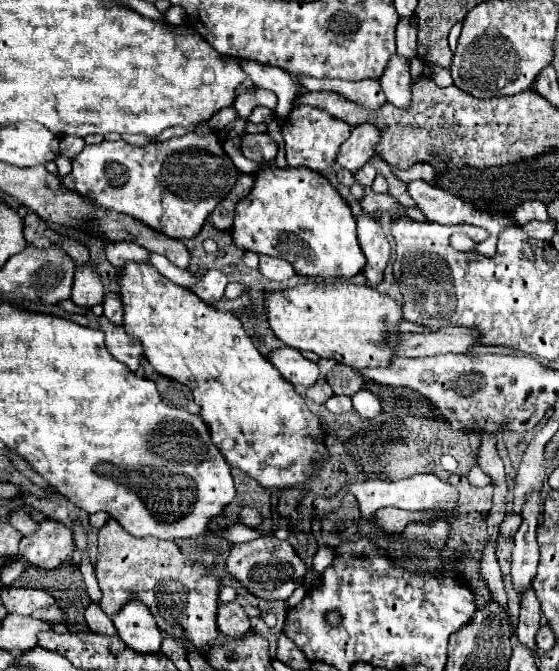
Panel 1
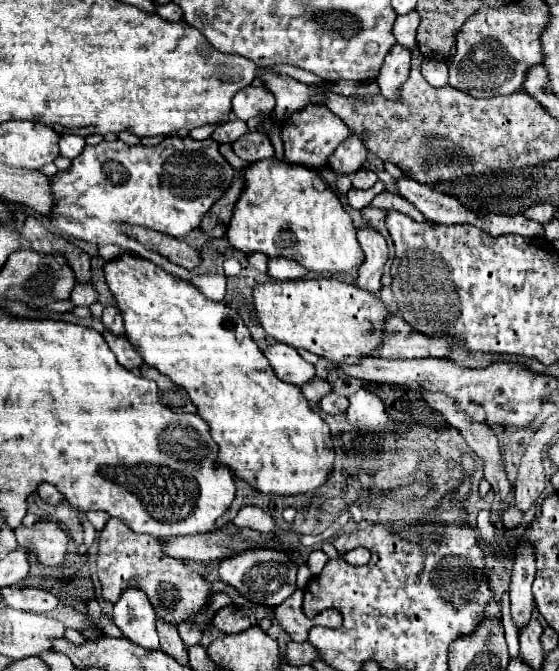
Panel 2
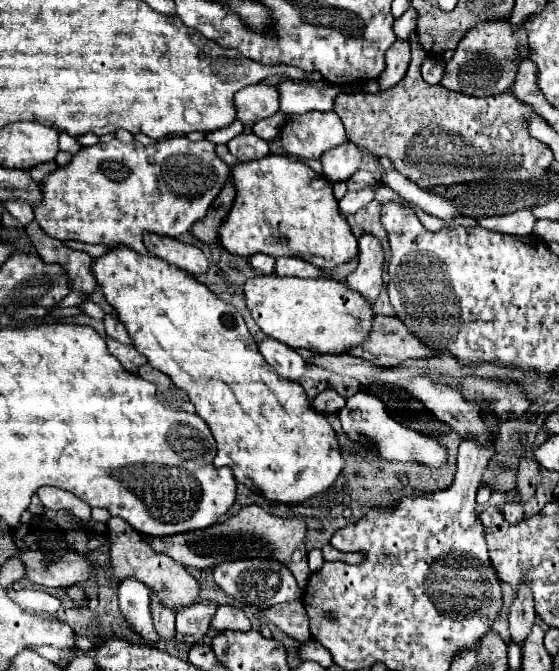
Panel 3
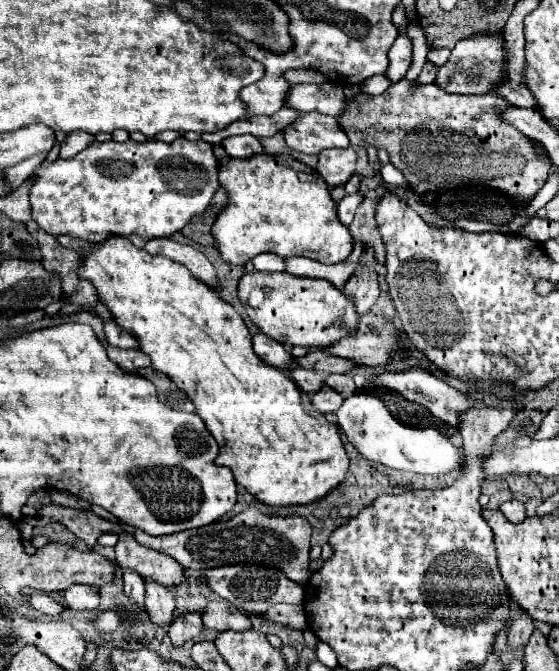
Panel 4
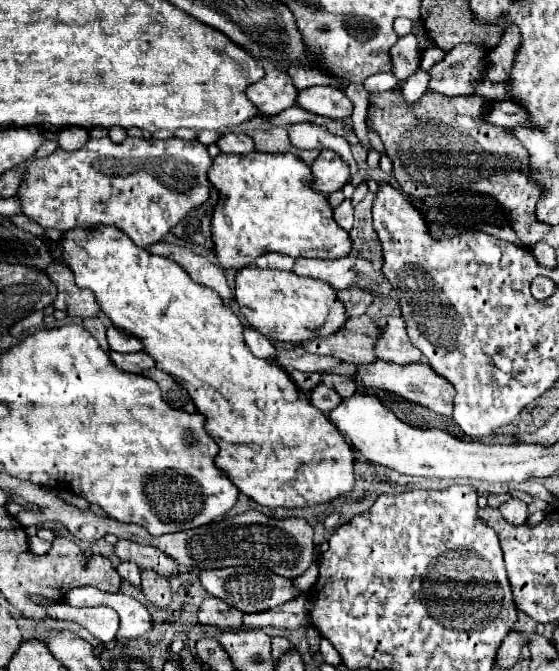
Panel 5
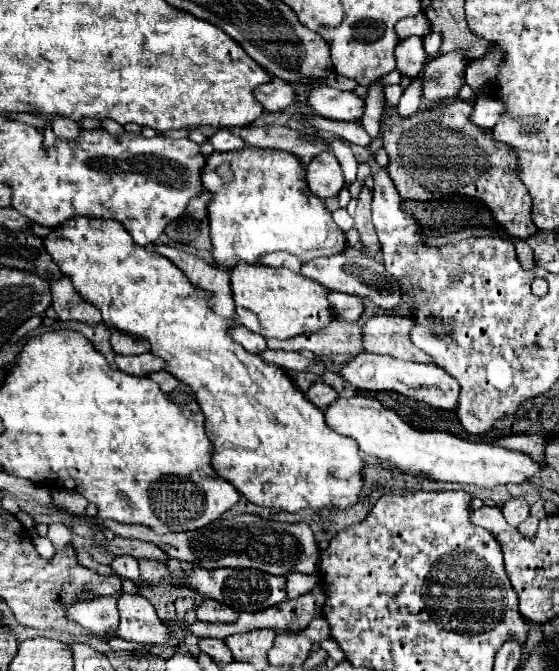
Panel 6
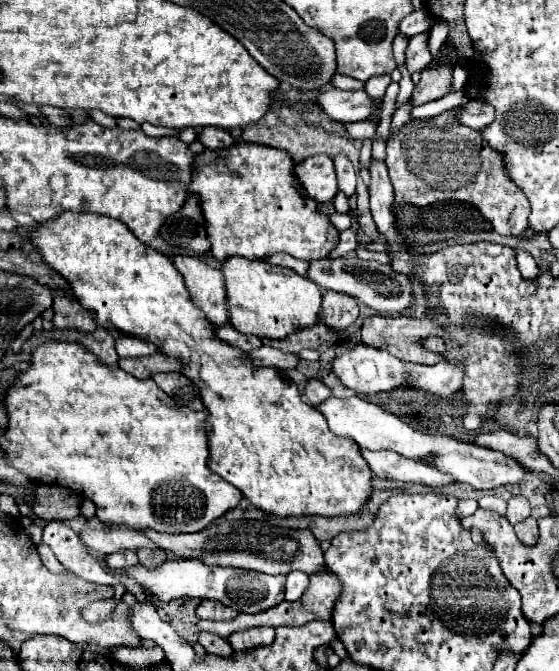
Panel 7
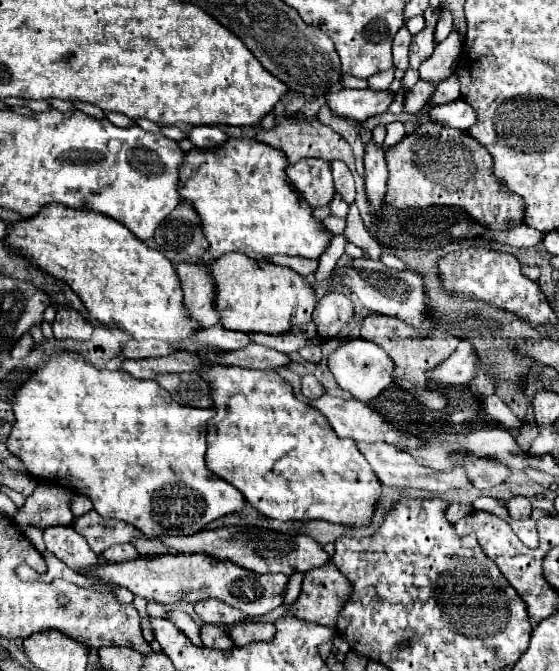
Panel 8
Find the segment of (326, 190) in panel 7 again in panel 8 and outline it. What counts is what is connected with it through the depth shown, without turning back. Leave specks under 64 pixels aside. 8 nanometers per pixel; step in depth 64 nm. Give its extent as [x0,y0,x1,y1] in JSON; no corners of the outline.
[286,158,334,208]

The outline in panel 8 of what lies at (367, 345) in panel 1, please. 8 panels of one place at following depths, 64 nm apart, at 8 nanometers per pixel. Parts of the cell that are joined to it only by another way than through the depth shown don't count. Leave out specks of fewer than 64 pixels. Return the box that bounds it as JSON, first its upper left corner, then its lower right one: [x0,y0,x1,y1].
[208,252,316,334]

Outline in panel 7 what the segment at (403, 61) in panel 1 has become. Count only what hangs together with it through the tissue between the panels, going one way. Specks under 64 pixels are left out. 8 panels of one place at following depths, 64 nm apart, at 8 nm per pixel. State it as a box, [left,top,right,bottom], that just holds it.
[406,32,432,72]

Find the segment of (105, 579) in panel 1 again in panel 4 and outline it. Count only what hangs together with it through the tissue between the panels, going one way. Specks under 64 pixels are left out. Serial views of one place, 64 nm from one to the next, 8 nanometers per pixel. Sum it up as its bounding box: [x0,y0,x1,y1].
[116,534,184,590]

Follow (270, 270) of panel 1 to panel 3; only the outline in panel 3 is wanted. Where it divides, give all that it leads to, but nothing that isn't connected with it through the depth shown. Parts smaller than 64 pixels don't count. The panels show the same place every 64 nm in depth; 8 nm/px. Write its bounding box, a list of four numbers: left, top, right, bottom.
[276,258,334,278]

